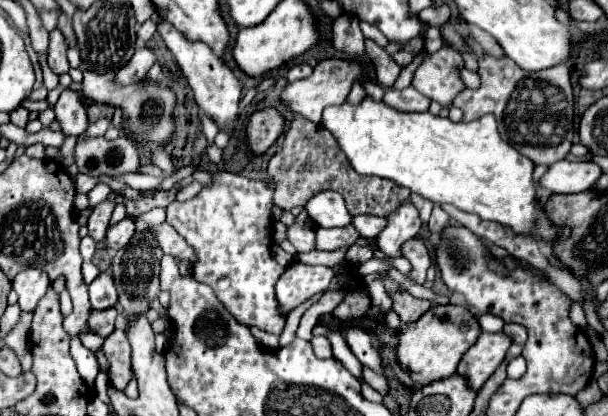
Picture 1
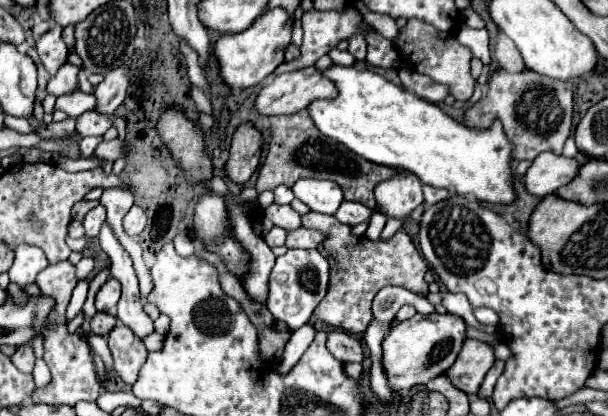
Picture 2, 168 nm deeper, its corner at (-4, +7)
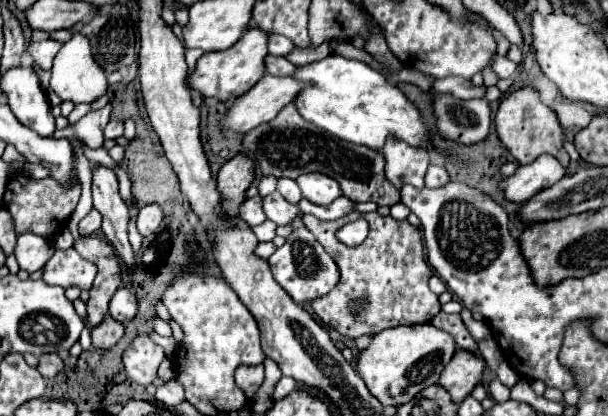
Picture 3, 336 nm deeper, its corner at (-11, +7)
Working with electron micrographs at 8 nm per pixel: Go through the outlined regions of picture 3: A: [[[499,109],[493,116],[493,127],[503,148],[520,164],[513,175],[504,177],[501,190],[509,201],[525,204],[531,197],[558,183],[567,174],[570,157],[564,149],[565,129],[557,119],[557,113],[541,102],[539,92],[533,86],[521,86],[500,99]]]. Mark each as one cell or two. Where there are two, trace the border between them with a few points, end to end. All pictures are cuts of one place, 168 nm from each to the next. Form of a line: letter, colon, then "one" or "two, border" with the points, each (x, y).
A: two, border (520, 165), (527, 164), (538, 155), (547, 153), (551, 154), (565, 168)

